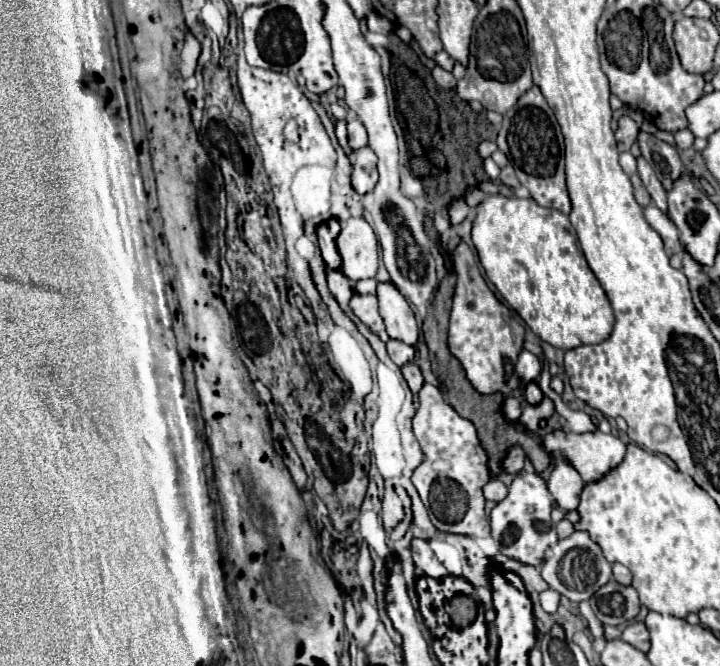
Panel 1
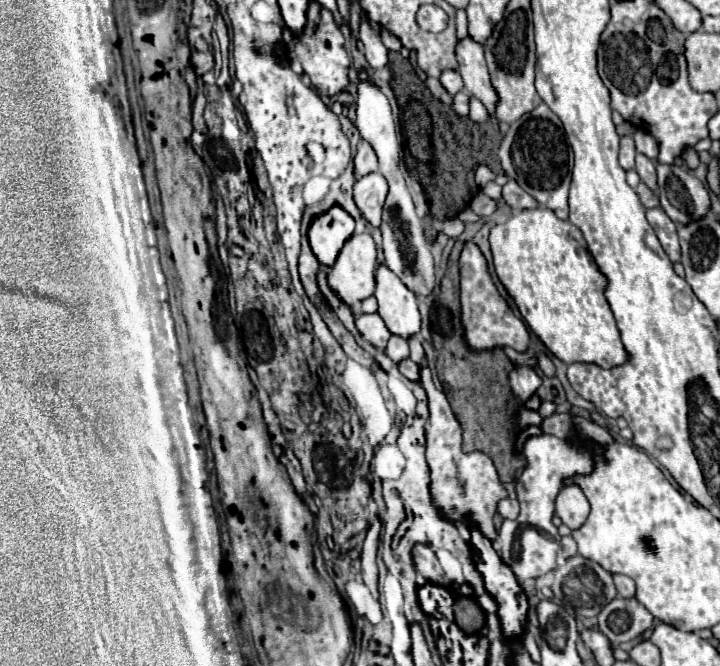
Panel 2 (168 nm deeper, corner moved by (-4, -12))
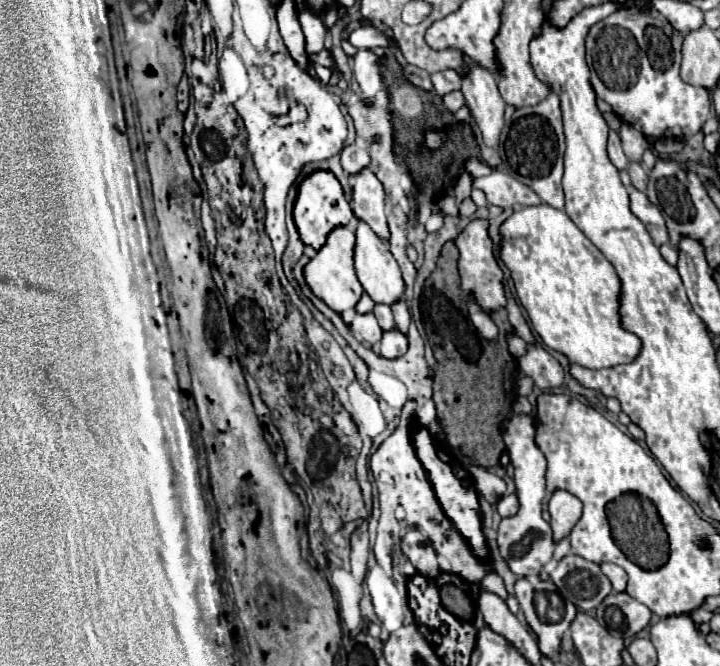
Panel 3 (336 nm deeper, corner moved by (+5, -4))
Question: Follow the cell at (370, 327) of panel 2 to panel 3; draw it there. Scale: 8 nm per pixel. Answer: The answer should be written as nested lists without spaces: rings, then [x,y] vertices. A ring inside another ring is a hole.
[[[357,314],[353,324],[351,324],[351,332],[355,334],[357,340],[361,340],[361,342],[365,342],[365,344],[375,348],[379,344],[379,340],[381,340],[381,332],[383,330],[379,328],[379,324],[377,324],[373,314]]]

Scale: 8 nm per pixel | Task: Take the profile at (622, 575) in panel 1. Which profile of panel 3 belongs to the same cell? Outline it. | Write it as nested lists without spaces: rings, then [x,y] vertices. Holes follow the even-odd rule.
[[[603,564],[601,570],[603,570],[603,574],[611,580],[615,592],[625,592],[625,586],[627,586],[627,572],[625,572],[623,568],[619,568],[617,564]]]

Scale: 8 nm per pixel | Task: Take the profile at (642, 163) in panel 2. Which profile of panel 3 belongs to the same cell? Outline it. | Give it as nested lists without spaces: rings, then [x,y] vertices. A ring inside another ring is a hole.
[[[623,124],[621,130],[619,130],[619,138],[621,138],[621,144],[623,144],[623,152],[625,156],[631,160],[631,162],[641,162],[641,156],[645,150],[651,150],[655,152],[653,144],[635,128],[631,128],[629,124]]]

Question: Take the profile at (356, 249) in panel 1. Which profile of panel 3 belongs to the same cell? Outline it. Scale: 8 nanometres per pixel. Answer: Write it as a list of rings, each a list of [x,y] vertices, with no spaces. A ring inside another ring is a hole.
[[[354,217],[349,224],[335,228],[327,236],[327,242],[321,246],[321,250],[317,250],[317,254],[303,268],[303,276],[305,276],[305,282],[311,288],[311,292],[337,314],[341,314],[349,308],[355,308],[355,304],[359,302],[359,298],[363,294],[363,286],[359,286],[359,278],[353,268],[353,246],[355,246],[357,224],[358,219]]]

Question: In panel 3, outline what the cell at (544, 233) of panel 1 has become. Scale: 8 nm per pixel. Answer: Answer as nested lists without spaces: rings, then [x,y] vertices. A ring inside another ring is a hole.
[[[549,204],[527,206],[505,220],[501,234],[501,258],[511,270],[517,296],[535,332],[551,350],[591,370],[635,360],[641,340],[621,326],[621,280],[613,264],[563,210]]]

